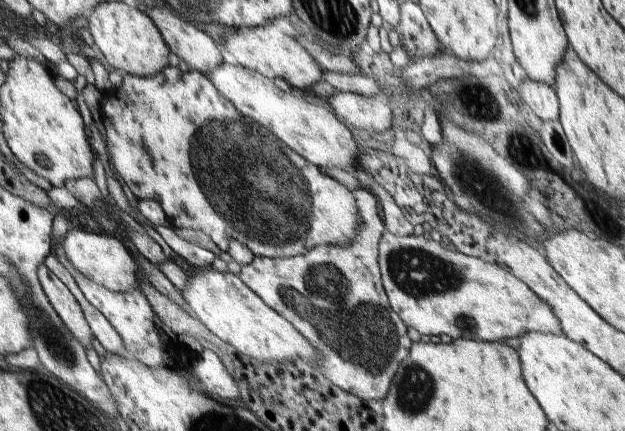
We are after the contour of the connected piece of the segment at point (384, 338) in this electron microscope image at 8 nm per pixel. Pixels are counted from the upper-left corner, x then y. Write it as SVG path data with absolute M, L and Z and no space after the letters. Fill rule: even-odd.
M363 187L353 189L351 195L359 211L359 227L349 245L315 245L305 255L297 257L253 257L251 263L241 265L237 277L265 305L287 319L299 331L299 335L307 339L307 343L309 335L321 337L323 343L329 345L343 361L357 363L373 373L369 375L365 371L357 377L359 385L353 385L355 397L383 399L397 367L403 363L413 343L407 337L407 325L389 307L389 299L381 283L379 239L385 231L385 225L375 209L377 197ZM391 353L395 355L391 357ZM387 357L391 357L391 361L387 363L385 371L381 371L379 367L385 365Z

